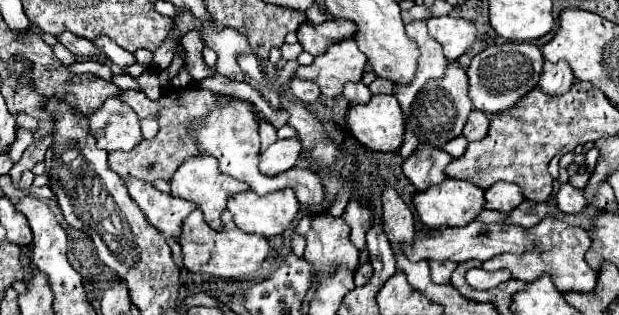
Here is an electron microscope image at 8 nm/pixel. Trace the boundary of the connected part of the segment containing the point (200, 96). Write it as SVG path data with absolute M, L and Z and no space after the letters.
M179 87L179 89L169 89L163 91L159 99L149 99L143 91L121 91L121 101L129 105L139 119L147 117L157 117L159 121L159 133L149 139L141 141L135 149L131 151L111 151L109 153L109 167L125 181L125 179L141 179L149 185L153 185L157 179L169 181L173 173L189 159L189 157L199 157L203 151L195 143L195 135L189 129L195 121L199 123L203 117L207 117L215 107L225 107L229 101L235 97L231 95L219 95L213 93L211 89L197 89L197 87Z

